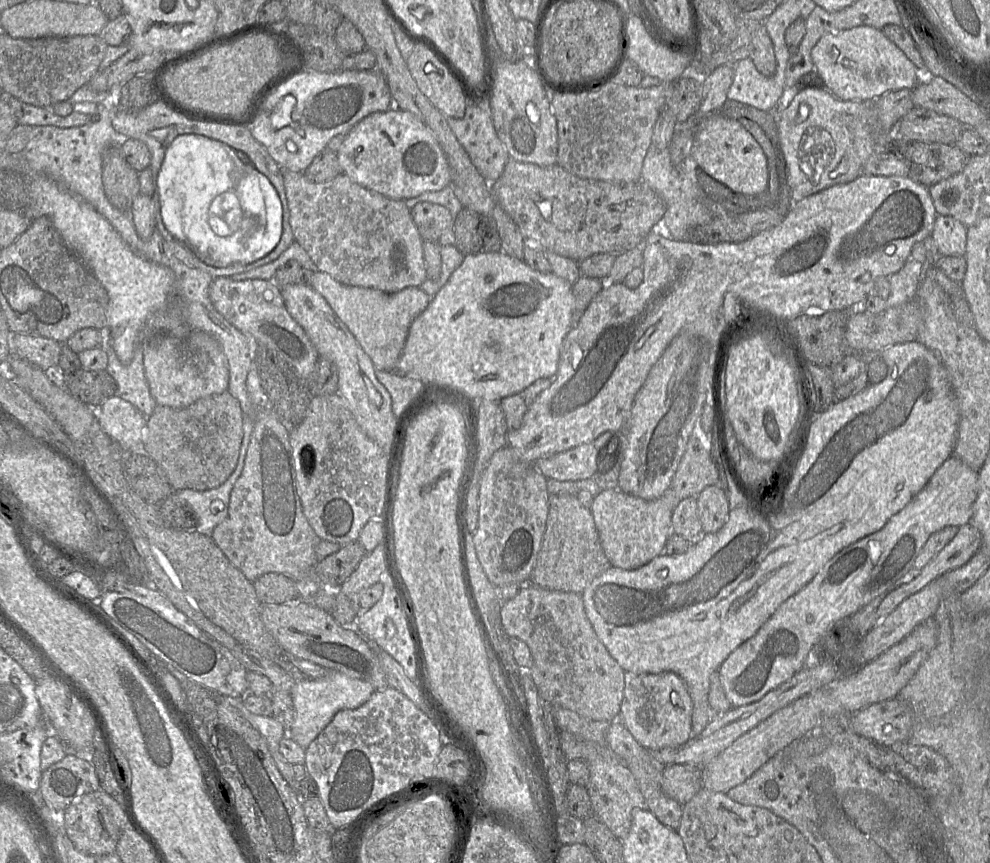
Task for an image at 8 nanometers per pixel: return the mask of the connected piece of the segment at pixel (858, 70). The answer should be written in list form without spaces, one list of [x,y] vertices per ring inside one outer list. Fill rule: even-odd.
[[[872,26],[825,33],[810,55],[825,86],[840,100],[872,102],[890,91],[913,89],[918,84],[915,65],[881,29]]]

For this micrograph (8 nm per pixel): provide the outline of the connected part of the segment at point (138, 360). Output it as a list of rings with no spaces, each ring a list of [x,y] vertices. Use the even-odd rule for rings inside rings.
[[[109,328],[102,330],[101,347],[108,356],[106,371],[116,381],[115,396],[132,404],[145,417],[149,417],[158,405],[151,395],[143,365],[144,341],[140,342],[128,364],[122,364],[111,346]]]

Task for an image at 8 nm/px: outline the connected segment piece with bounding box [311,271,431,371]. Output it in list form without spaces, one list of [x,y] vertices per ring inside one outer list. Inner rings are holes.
[[[316,271],[311,287],[331,307],[348,328],[376,369],[393,371],[404,348],[412,322],[427,308],[431,297],[419,287],[407,287],[395,293],[342,284],[329,274]]]

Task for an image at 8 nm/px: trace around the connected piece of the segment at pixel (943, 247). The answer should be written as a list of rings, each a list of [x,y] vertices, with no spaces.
[[[937,216],[932,234],[940,256],[964,256],[967,227],[950,216]]]

